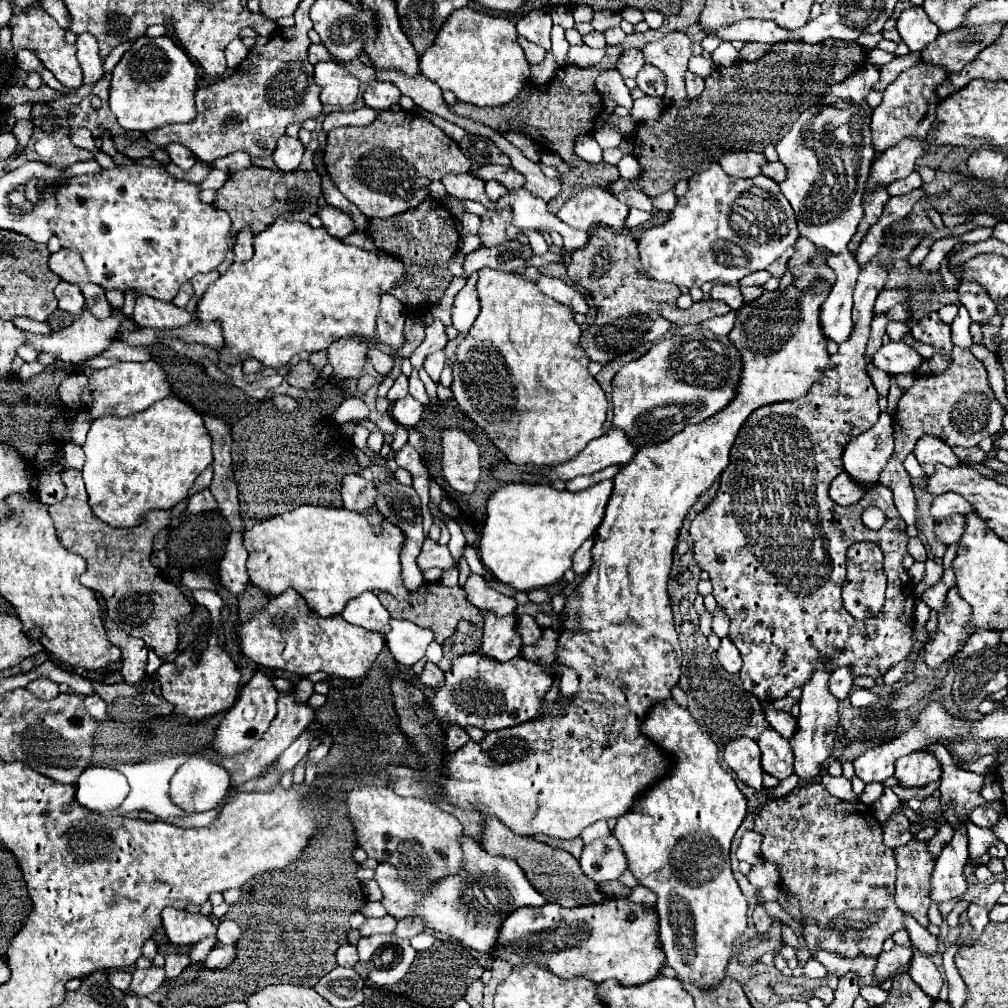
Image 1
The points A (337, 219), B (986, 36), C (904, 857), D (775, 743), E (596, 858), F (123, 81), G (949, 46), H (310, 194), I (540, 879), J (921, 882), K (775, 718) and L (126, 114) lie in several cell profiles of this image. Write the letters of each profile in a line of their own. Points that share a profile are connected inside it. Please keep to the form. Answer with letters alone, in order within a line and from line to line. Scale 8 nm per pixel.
A
B G
C J
D
E
F L
H
I
K

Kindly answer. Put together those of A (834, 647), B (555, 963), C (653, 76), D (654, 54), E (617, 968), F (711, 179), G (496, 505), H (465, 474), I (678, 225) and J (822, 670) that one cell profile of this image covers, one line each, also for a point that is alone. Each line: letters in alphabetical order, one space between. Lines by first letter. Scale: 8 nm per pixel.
A
B E
C
D
F I
G
H
J

